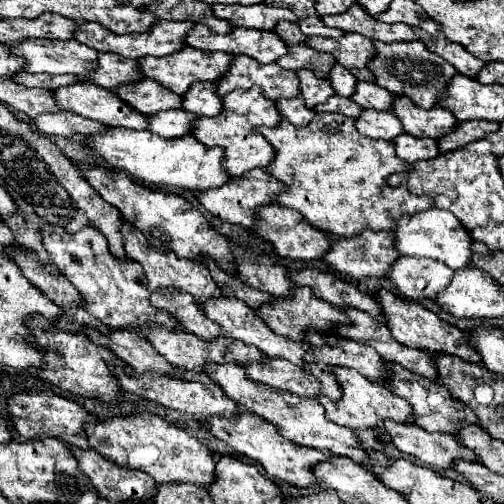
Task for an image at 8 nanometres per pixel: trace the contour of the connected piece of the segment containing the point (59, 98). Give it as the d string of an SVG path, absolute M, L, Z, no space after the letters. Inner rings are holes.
M74 83L54 91L56 105L104 125L122 125L126 129L148 129L146 115L134 111L112 91L88 83Z

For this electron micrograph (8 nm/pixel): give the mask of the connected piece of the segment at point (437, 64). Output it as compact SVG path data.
M374 41L376 45L376 57L368 63L374 75L374 83L388 89L394 95L406 95L414 105L420 105L424 109L430 109L436 105L436 99L444 91L446 83L456 75L456 69L438 57L436 53L430 53L422 41L408 41L408 43L382 43Z

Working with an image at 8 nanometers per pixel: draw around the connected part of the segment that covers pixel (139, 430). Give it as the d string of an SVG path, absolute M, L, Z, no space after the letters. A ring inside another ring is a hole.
M142 413L132 417L110 417L86 427L90 447L102 457L118 463L120 467L142 469L152 475L156 483L194 483L200 487L210 487L216 479L216 459L212 451L190 437L186 431L170 425L168 421Z

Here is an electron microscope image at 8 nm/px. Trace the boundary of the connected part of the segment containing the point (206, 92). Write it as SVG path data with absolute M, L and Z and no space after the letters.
M194 83L182 95L182 109L194 113L196 117L216 117L222 113L222 101L212 83Z

